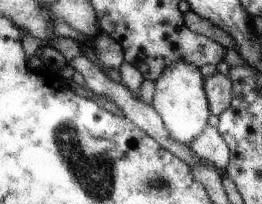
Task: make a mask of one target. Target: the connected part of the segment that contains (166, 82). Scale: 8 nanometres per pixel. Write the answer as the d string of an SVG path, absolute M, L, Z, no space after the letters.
M177 60L168 65L154 81L155 93L151 105L164 121L170 134L178 142L190 144L208 126L211 115L210 102L207 100L206 78L203 72L190 61Z

